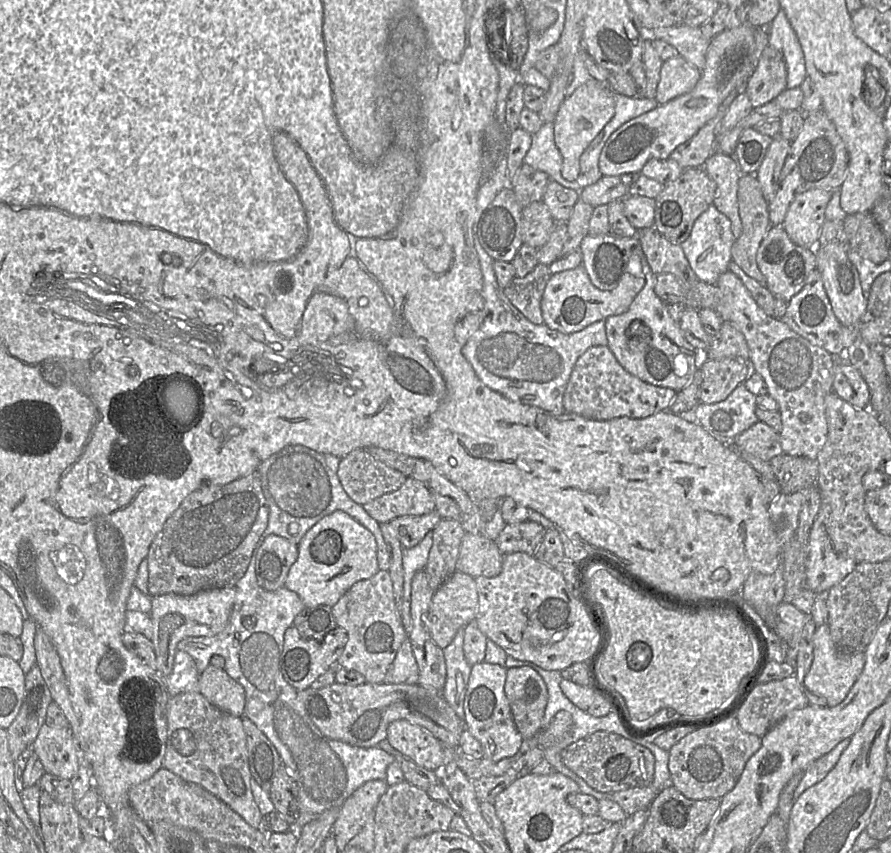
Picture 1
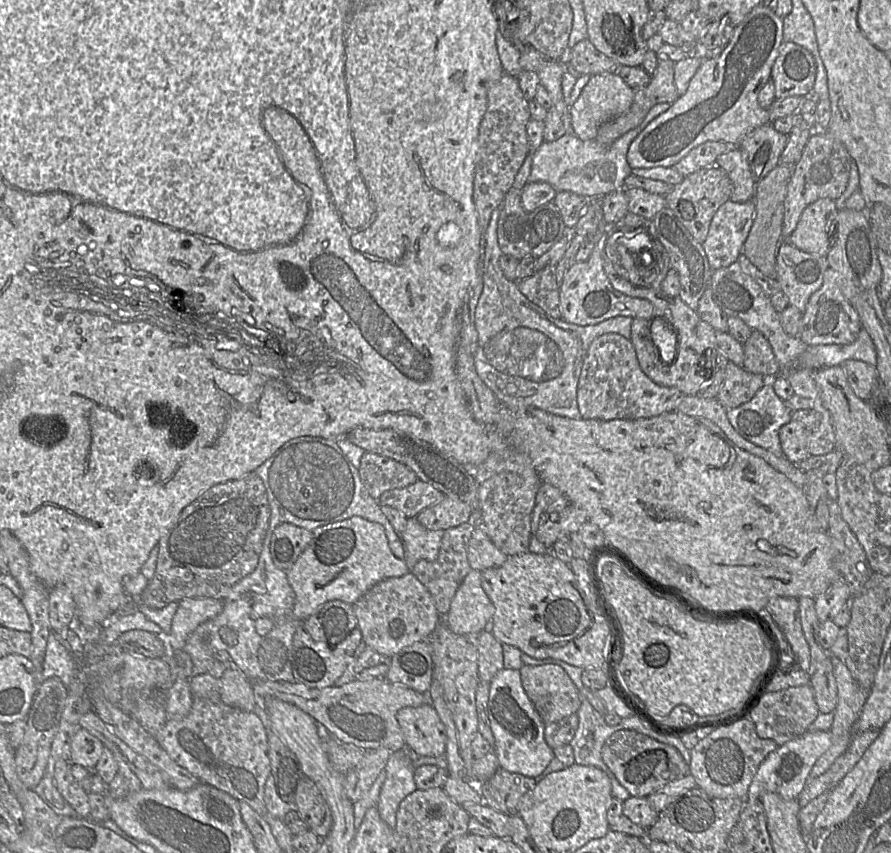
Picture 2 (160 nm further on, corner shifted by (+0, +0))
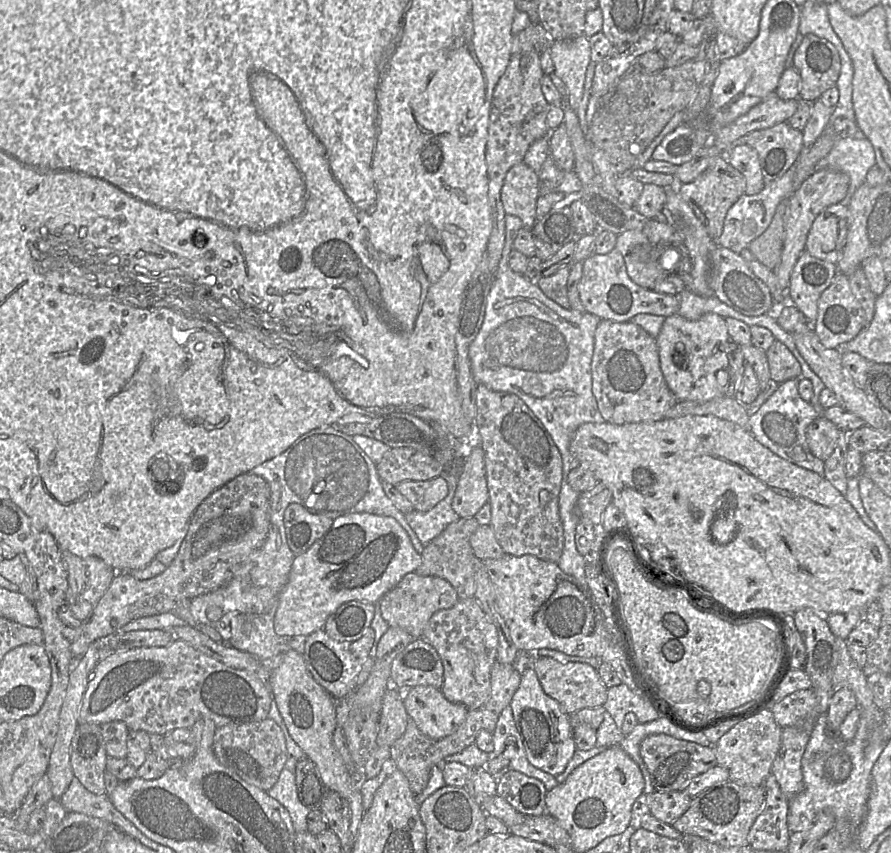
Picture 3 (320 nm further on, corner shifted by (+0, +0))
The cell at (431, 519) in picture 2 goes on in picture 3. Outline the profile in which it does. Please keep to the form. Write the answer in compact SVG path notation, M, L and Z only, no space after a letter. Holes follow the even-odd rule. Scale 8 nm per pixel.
M478 445L465 461L464 470L458 478L452 499L452 508L460 518L471 518L488 501L485 455L481 446Z

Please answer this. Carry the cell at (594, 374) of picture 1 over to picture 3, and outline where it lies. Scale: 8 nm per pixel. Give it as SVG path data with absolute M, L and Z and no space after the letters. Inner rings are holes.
M600 320L591 361L592 392L606 422L629 424L657 421L677 402L660 367L655 337L632 322Z

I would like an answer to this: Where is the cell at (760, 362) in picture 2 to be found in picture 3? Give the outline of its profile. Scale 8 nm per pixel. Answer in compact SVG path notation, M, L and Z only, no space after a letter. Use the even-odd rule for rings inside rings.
M774 341L765 353L773 381L782 383L801 375L800 363L786 345L780 341Z

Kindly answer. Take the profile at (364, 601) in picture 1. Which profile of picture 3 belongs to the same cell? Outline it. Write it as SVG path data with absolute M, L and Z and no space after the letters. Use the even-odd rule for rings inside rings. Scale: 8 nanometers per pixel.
M408 573L376 604L383 619L390 628L400 628L408 632L414 639L421 638L426 625L432 616L442 609L453 607L459 601L454 587L445 579L434 576L421 576Z

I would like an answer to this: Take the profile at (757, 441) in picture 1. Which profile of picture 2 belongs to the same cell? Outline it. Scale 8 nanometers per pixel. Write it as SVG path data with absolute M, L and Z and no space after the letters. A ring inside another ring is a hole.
M790 421L779 430L779 439L784 456L793 464L810 456L807 451L807 440L810 430L796 421Z

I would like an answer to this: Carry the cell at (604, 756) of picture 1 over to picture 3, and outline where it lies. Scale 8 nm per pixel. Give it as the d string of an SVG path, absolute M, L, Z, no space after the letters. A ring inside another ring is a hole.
M664 734L650 735L640 743L640 768L646 787L644 794L683 791L691 780L717 766L714 747L678 740Z

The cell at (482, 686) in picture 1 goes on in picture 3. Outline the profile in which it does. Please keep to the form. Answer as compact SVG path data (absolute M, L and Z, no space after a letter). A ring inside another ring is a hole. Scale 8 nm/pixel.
M533 669L521 673L520 684L509 706L526 759L534 767L554 776L562 774L576 752L570 715L542 689Z

